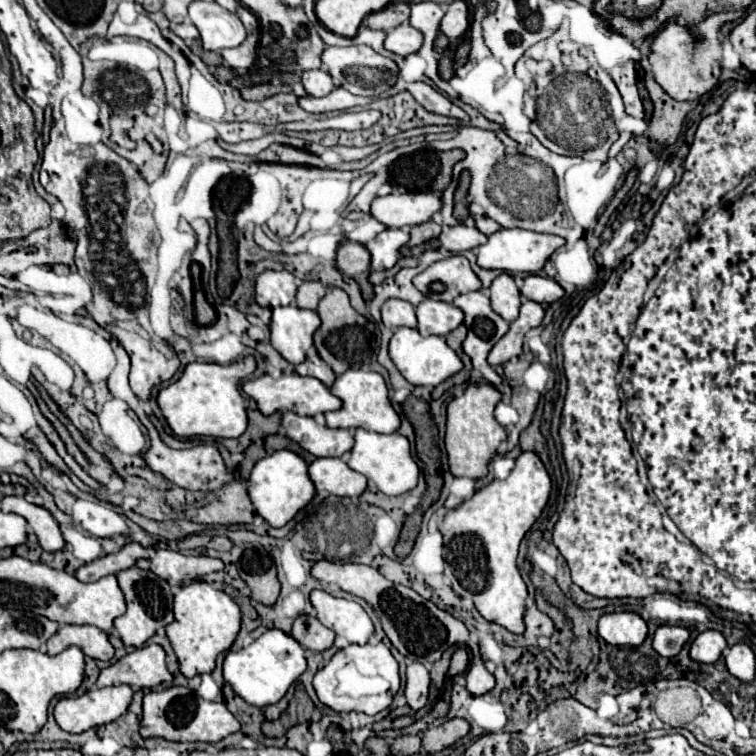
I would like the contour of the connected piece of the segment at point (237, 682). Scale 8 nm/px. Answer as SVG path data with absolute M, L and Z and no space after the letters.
M268 629L254 643L240 651L228 651L224 659L224 679L226 683L250 705L264 707L280 701L288 687L306 671L304 649L292 635L280 629Z

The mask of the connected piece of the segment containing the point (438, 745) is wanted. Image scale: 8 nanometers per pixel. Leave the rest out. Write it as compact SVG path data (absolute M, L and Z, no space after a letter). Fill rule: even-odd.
M450 719L450 721L446 721L440 727L428 729L424 733L424 737L422 737L422 745L424 745L424 749L428 753L436 753L436 751L442 751L442 749L454 745L468 731L470 731L468 721L464 721L464 719Z

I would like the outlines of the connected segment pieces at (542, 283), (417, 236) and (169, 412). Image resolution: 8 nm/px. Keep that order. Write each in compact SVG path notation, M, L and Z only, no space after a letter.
M528 275L522 283L520 293L530 301L550 305L550 303L556 303L558 299L562 299L564 289L554 279L540 277L540 275Z
M426 221L422 225L416 225L412 227L410 231L410 241L408 241L408 247L414 247L414 245L420 245L428 239L434 239L440 235L440 225L434 223L434 221Z
M246 357L230 365L218 363L188 363L182 377L176 383L160 389L158 405L166 417L170 429L178 437L194 435L212 438L238 438L246 431L246 407L240 395L240 381L250 377L256 369L256 361Z

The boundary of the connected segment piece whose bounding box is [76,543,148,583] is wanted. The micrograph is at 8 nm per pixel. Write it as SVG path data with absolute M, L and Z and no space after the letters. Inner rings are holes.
M128 543L118 553L112 553L112 555L100 557L88 565L82 565L76 571L76 577L84 583L92 583L92 581L98 581L106 575L116 575L124 569L134 567L138 559L148 559L148 551L138 543Z

